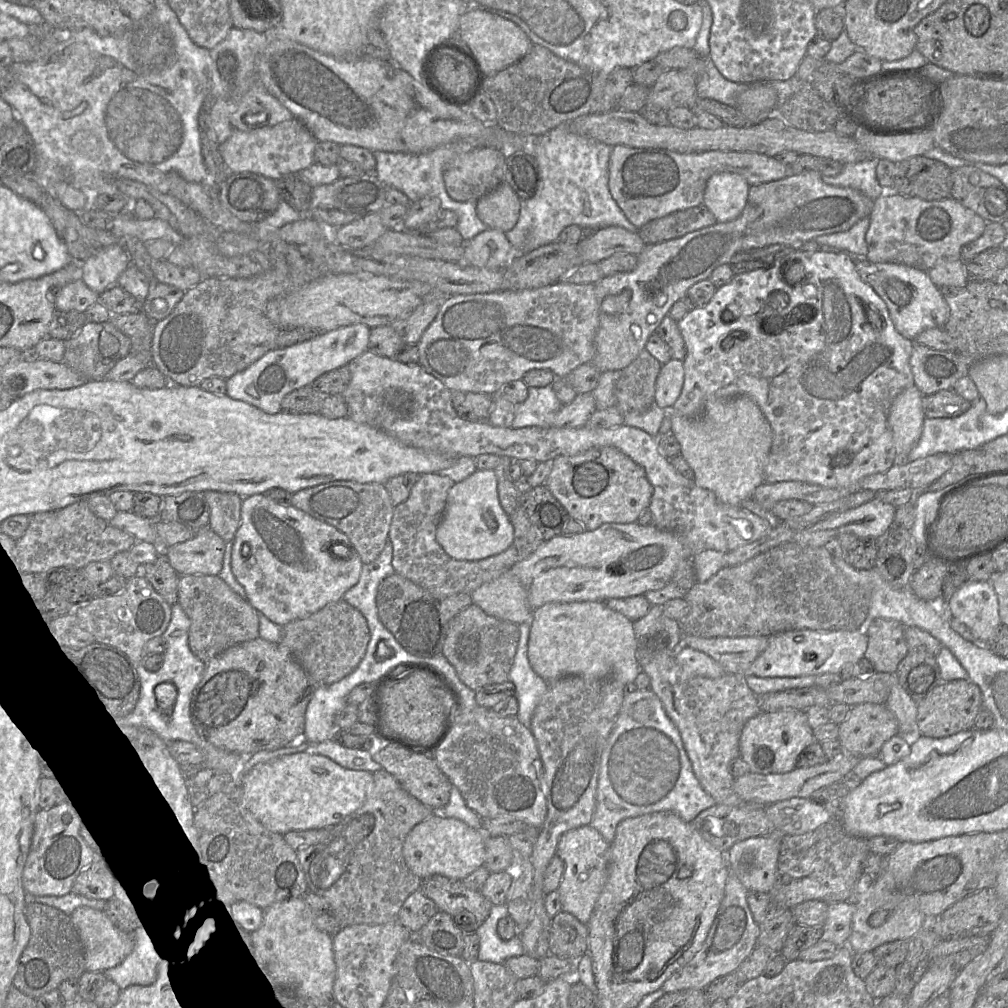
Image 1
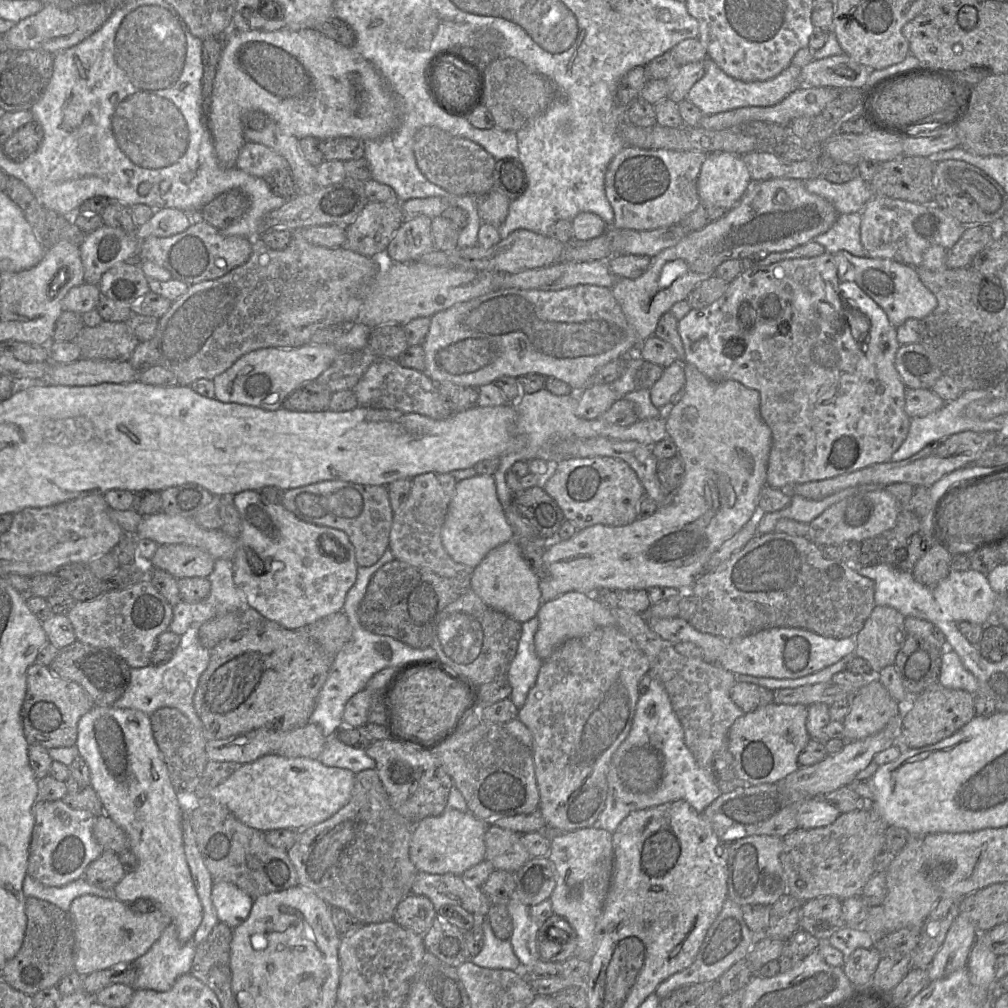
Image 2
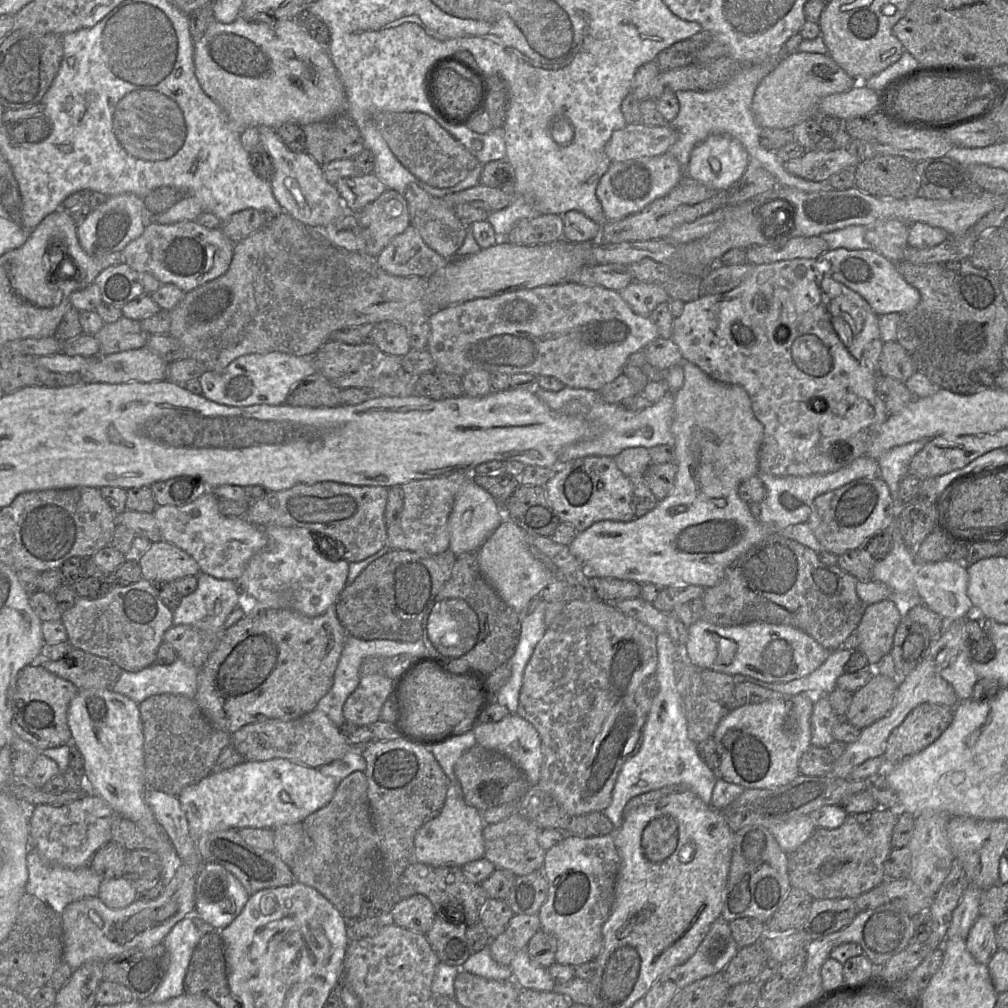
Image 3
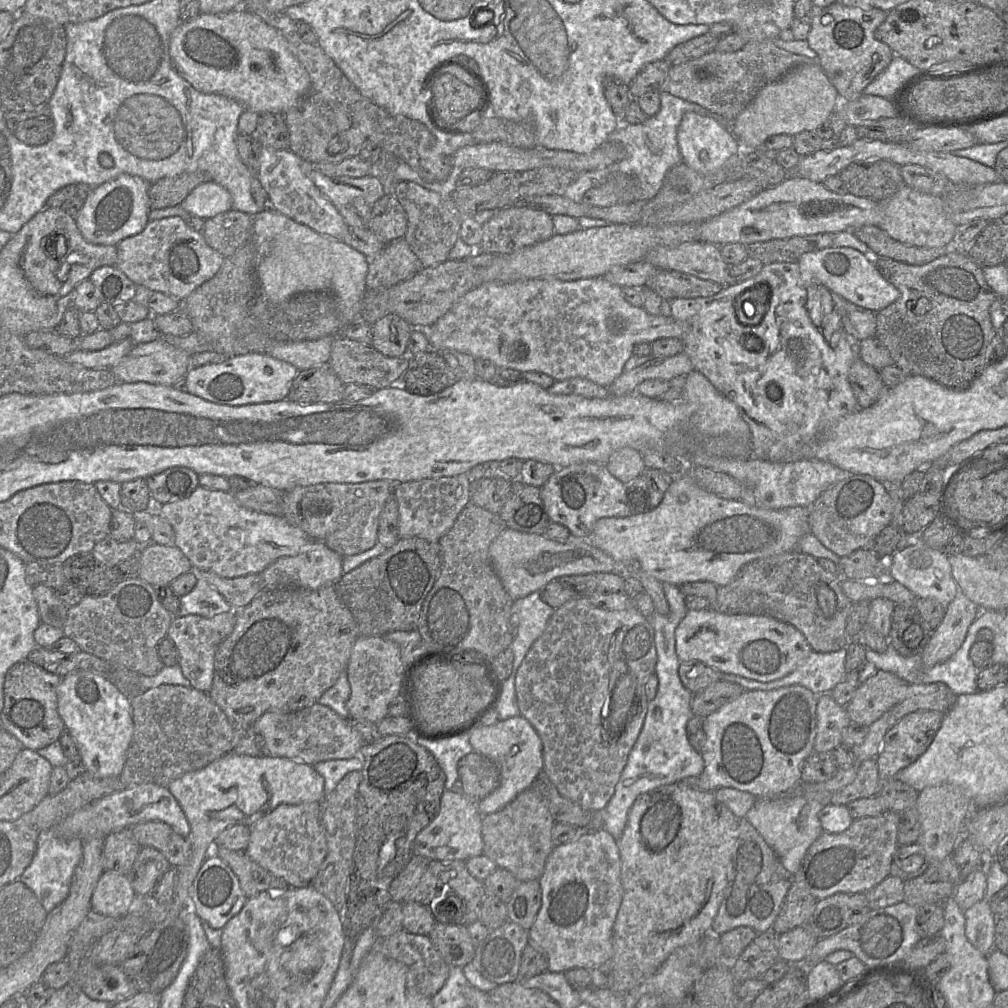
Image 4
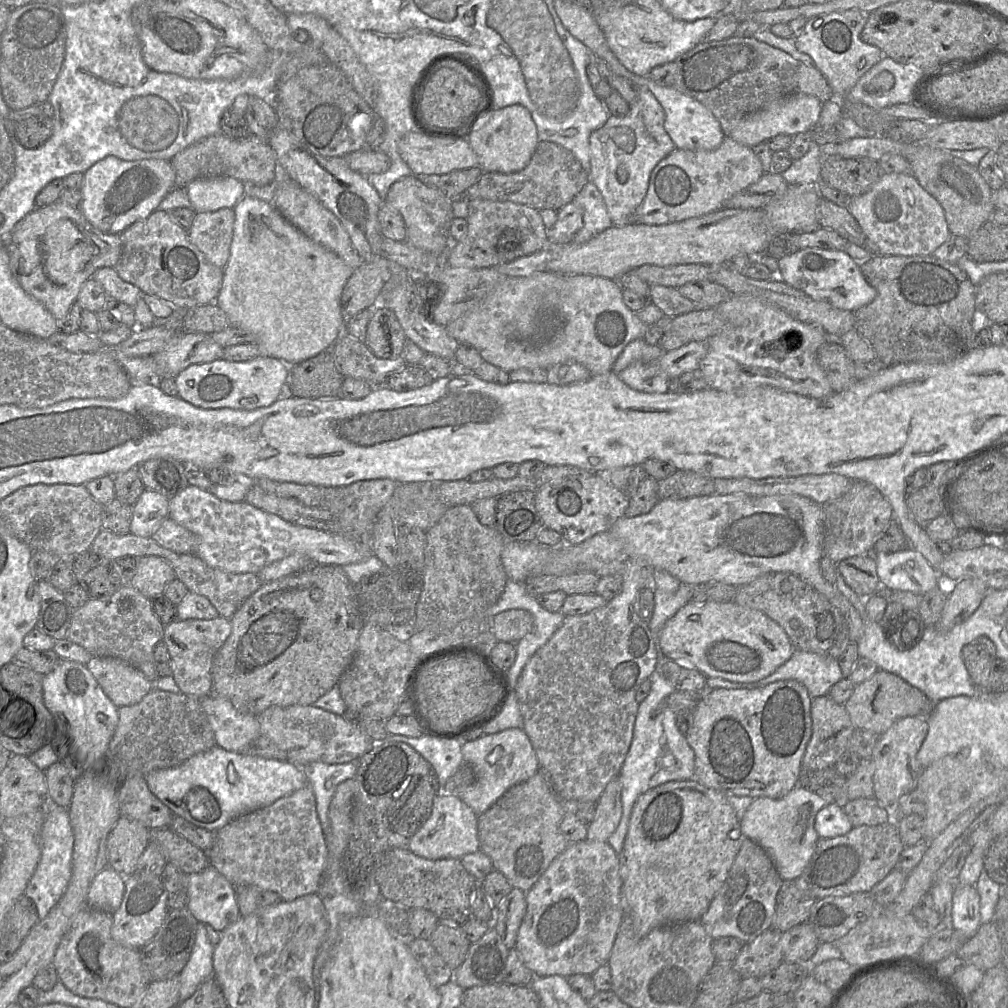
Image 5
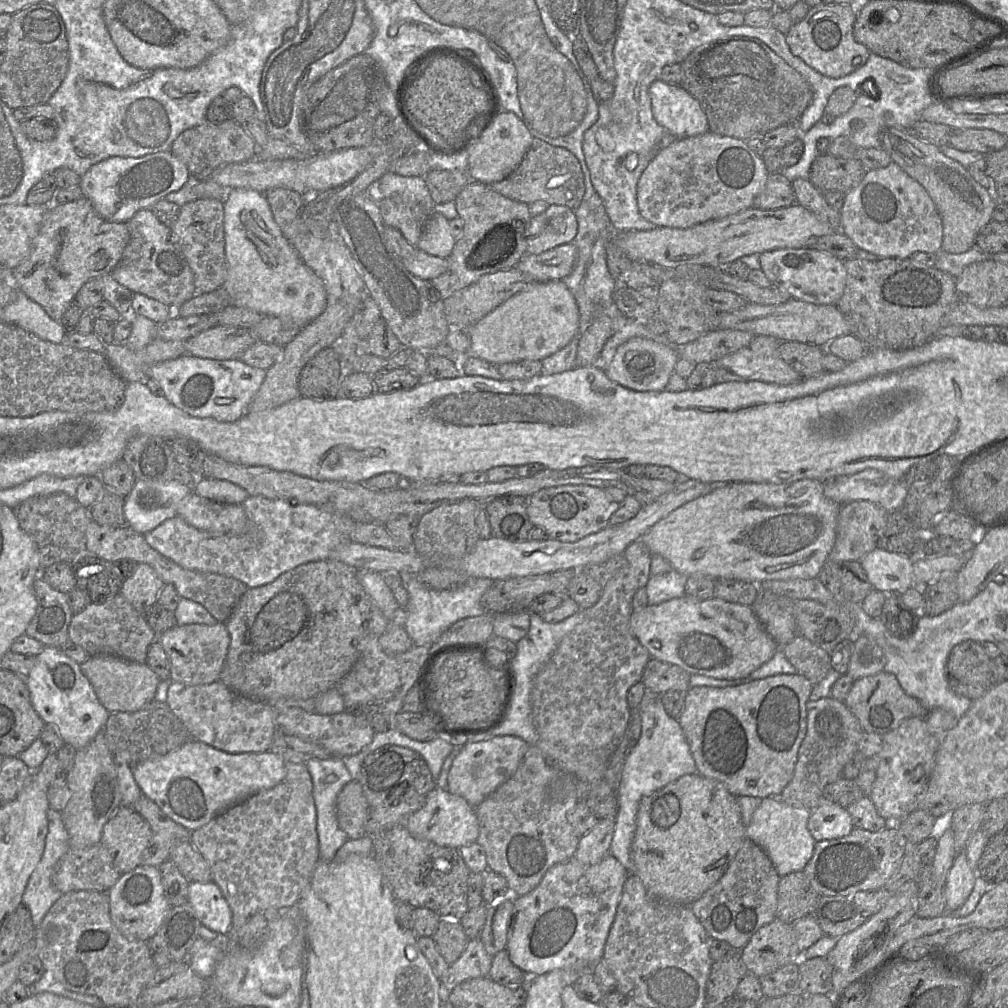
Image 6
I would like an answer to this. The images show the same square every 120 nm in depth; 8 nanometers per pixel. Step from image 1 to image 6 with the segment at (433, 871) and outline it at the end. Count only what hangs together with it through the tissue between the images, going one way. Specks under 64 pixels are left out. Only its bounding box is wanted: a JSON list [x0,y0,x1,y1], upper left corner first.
[403,787,479,849]

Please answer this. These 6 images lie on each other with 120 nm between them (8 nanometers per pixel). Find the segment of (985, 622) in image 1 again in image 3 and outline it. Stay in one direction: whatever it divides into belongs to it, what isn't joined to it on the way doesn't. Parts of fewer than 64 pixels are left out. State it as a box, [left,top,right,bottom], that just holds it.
[915,559,975,620]

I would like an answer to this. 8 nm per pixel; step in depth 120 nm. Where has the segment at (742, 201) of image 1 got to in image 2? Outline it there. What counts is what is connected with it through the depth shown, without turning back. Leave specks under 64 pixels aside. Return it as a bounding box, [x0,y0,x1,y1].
[697,152,752,210]

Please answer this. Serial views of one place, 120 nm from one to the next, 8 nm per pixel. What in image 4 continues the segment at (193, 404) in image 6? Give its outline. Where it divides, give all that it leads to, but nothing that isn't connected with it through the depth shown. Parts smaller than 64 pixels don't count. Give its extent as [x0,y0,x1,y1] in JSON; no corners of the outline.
[185,352,299,406]

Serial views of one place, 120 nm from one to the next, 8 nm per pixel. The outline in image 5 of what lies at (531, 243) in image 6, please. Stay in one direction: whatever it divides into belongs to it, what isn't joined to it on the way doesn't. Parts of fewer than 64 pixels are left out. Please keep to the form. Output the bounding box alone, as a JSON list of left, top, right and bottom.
[547,202,583,245]

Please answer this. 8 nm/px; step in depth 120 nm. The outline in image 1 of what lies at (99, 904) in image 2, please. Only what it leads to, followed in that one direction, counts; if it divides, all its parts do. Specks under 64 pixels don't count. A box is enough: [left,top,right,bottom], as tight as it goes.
[70,906,134,971]

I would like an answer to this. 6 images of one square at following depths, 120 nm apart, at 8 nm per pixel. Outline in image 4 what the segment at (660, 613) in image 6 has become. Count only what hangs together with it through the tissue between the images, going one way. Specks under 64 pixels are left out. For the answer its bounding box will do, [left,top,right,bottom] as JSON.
[675,606,813,682]

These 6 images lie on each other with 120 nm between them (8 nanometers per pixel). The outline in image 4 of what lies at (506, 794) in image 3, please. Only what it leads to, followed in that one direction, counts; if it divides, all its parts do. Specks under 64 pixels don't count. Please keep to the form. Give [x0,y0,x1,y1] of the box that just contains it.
[458,751,501,802]

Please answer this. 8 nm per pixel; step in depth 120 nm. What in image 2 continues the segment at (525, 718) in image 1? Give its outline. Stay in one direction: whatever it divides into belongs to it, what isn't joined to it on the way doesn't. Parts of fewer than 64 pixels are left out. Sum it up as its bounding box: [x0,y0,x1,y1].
[507,616,543,709]

